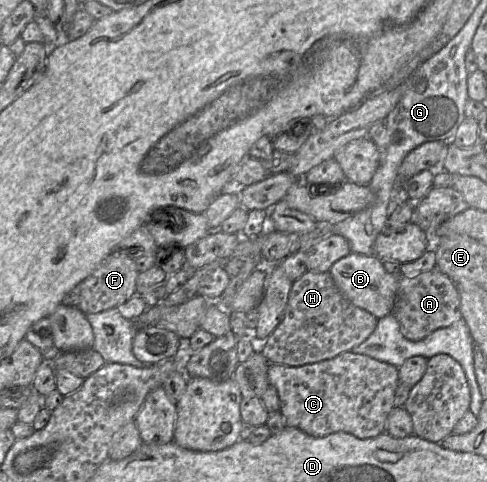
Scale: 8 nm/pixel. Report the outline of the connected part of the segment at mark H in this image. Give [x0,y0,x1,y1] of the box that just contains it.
[259,271,378,367]

